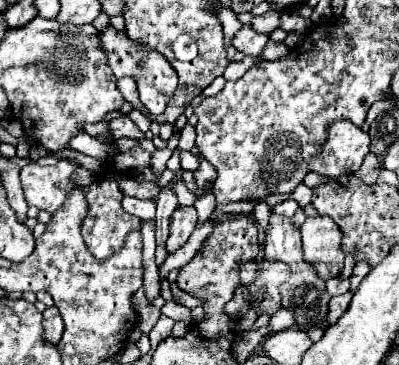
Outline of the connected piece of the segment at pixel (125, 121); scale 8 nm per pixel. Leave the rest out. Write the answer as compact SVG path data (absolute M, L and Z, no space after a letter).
M118 117L118 119L110 121L110 129L112 129L114 139L120 139L120 137L130 137L130 139L138 139L138 141L144 139L144 133L136 127L136 123L130 117Z

